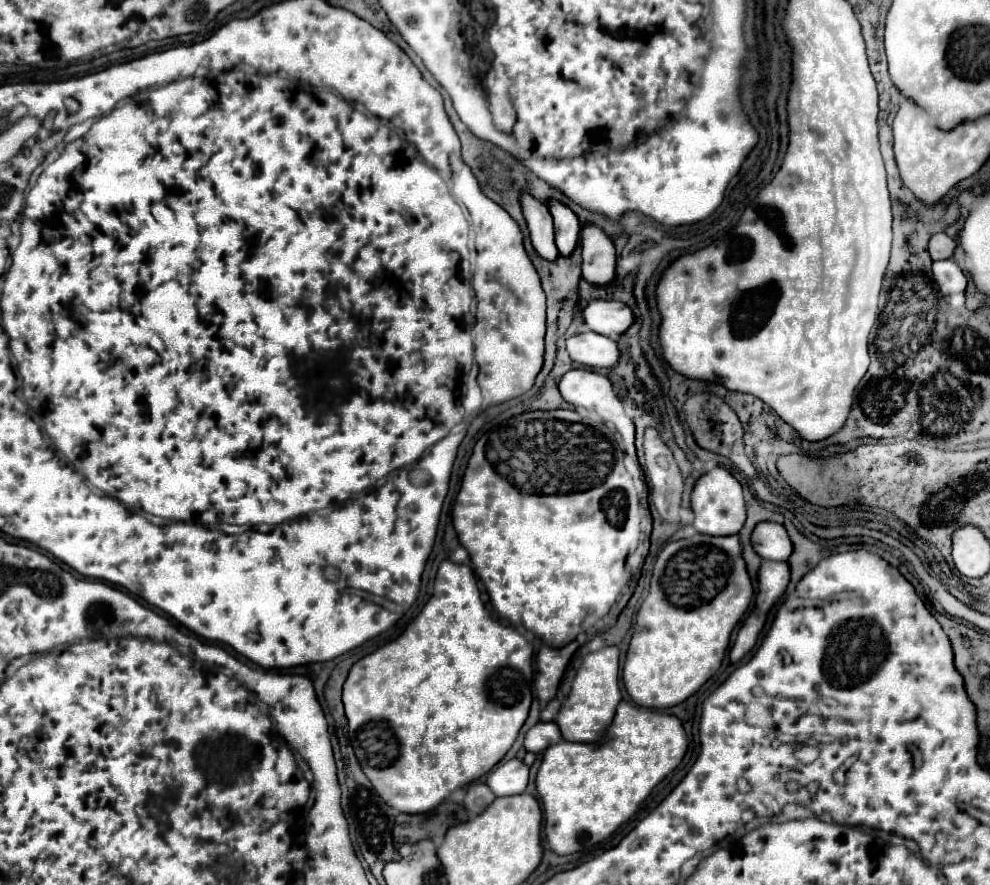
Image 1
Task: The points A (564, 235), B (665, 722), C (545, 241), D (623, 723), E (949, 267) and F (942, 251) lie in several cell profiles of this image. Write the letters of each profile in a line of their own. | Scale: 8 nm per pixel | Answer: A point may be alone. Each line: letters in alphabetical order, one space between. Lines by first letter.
A
B D
C
E
F

